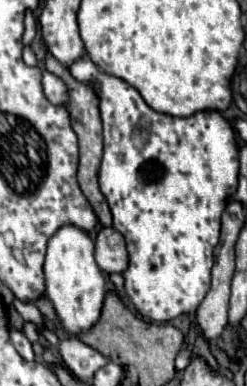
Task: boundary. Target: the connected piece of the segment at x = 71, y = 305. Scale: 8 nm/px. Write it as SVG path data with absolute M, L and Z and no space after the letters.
M64 225L48 239L44 277L46 297L54 303L64 331L80 333L98 321L106 295L106 279L94 261L94 241L84 229L76 225Z

